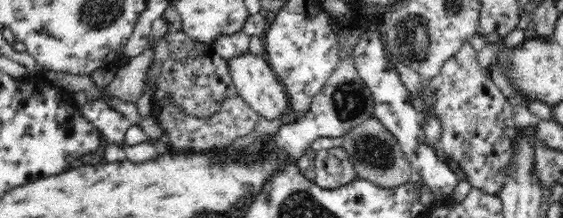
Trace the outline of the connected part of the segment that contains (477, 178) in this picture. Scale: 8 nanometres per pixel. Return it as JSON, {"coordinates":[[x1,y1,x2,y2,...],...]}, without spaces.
{"coordinates":[[469,42,462,45,460,52,442,65,436,81,434,111,442,120,441,146,438,150,440,155,447,162,453,161,453,166,472,187,490,194,498,193,506,183,503,167,512,159,512,139,516,137,519,128,513,118,514,102,505,97,494,85,487,71,482,69,477,51]]}

